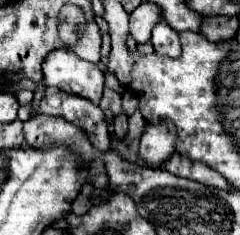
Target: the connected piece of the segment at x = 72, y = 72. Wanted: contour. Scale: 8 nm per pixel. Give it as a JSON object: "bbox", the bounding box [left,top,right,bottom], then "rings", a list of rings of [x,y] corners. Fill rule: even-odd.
{"bbox":[42,48,104,104],"rings":[[[58,48],[46,56],[42,68],[46,74],[46,86],[82,96],[92,104],[100,102],[104,90],[104,72],[96,64],[78,58],[72,54],[72,50]]]}

